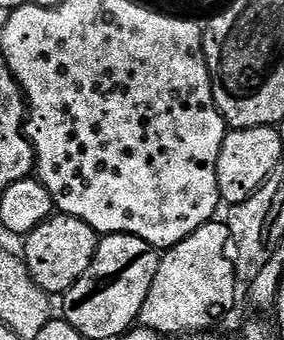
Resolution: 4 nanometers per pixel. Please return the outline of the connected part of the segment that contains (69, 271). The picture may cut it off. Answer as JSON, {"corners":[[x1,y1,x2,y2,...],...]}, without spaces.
{"corners":[[57,212,43,224,39,224,39,228,24,235,23,261,29,269,31,280,35,280,42,292,50,296,64,296,77,283,79,276,83,276,87,268,91,268,98,241,97,231,83,224,83,220]]}

